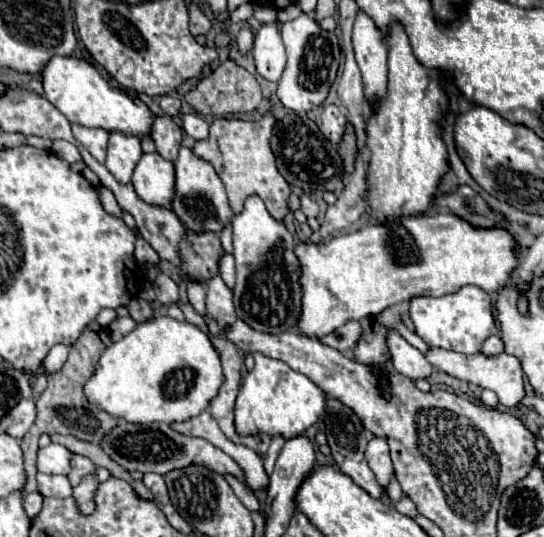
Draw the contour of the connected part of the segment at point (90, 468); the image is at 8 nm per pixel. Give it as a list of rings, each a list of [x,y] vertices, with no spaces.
[[[74,455],[74,459],[72,459],[72,471],[68,475],[72,487],[76,487],[86,475],[96,475],[96,465],[88,457]]]

